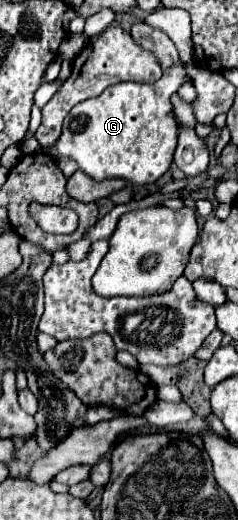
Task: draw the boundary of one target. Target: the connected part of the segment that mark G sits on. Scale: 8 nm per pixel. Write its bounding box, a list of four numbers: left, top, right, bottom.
[53,63,184,185]

